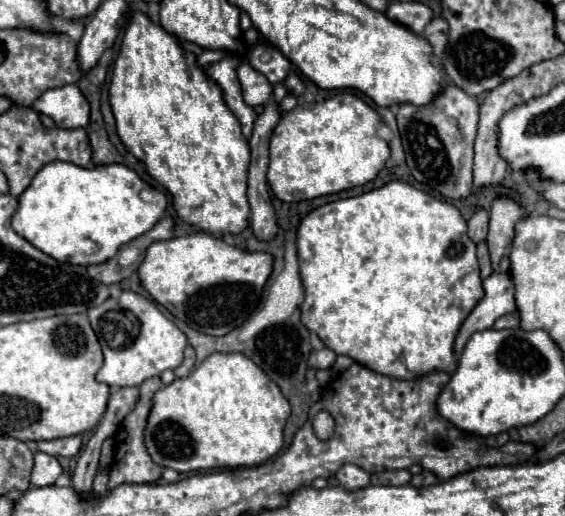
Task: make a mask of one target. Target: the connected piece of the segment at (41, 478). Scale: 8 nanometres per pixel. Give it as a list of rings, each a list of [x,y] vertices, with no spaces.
[[[44,452],[34,454],[34,468],[30,478],[32,486],[52,486],[60,474],[62,474],[62,468],[54,456]]]

